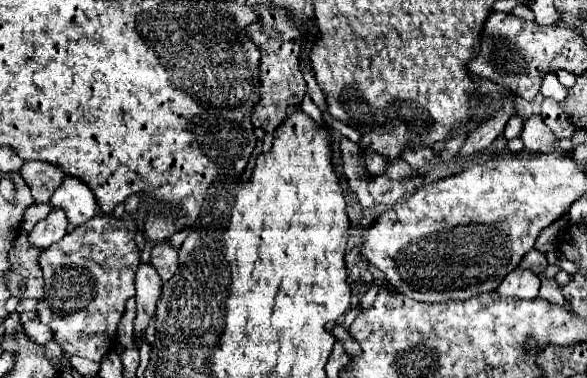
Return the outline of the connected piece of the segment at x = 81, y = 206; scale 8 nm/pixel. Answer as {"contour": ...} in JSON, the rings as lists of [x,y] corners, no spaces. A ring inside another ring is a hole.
{"contour":[[[72,175],[64,177],[62,185],[54,191],[50,205],[54,209],[64,209],[72,227],[84,225],[98,209],[92,189],[86,187],[86,183],[80,183],[80,179],[72,179]]]}

